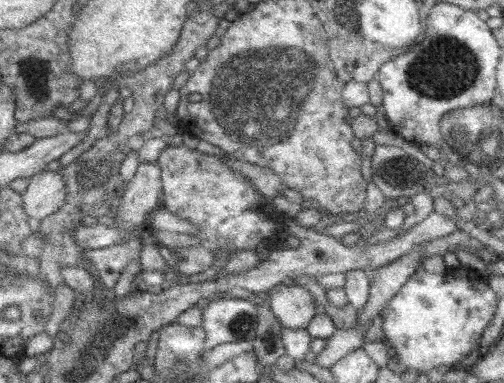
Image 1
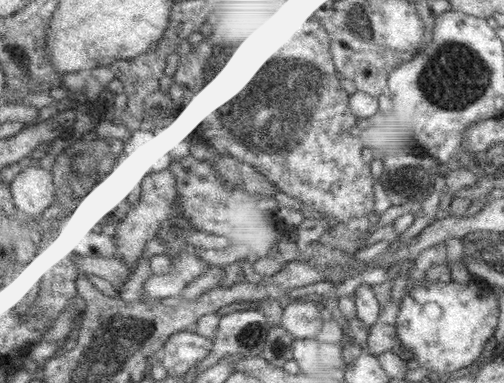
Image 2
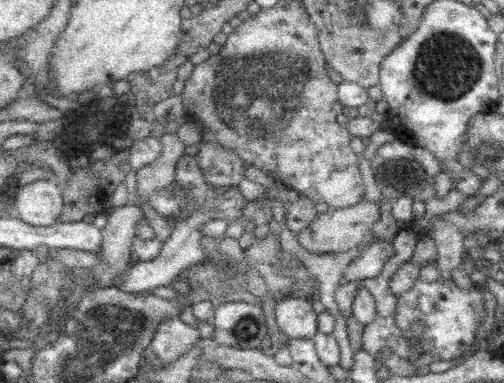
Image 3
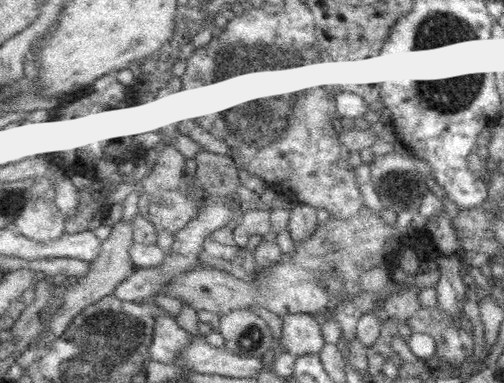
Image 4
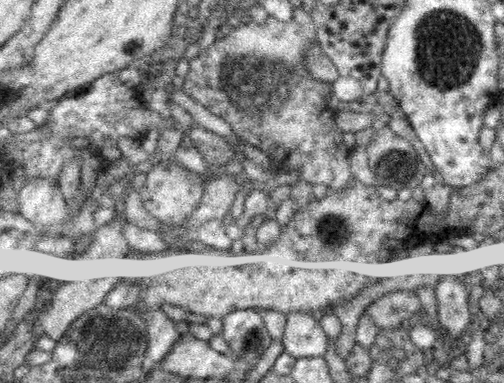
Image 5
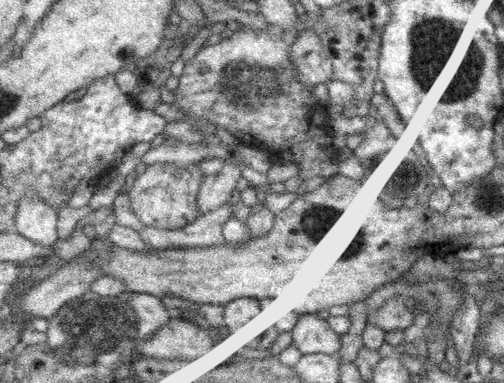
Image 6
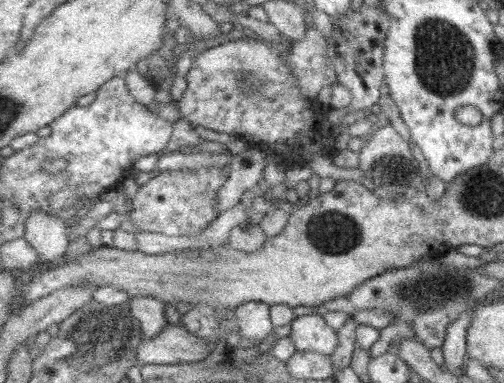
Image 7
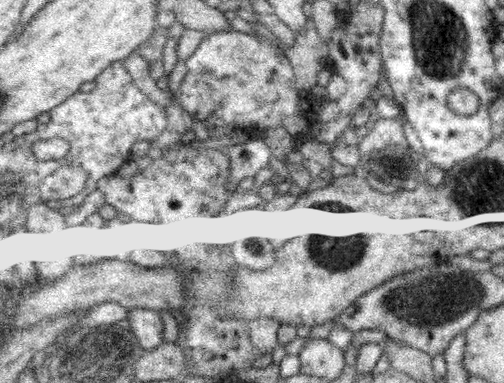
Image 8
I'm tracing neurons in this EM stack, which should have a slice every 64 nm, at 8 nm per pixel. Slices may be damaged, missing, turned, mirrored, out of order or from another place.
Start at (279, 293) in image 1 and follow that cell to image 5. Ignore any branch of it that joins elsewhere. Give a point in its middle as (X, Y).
(306, 338)

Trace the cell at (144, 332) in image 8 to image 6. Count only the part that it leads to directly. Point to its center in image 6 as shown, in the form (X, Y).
(154, 314)

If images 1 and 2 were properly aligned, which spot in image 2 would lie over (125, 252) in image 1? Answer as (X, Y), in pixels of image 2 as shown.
(135, 263)

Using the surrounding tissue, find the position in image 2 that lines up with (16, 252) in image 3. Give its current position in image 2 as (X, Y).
(11, 247)

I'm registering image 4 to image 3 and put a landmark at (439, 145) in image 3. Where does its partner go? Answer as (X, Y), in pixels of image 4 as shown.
(440, 156)

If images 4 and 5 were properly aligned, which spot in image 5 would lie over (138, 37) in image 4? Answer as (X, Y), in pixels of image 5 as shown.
(139, 38)

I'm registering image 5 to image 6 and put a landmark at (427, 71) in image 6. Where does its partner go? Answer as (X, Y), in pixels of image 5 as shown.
(432, 62)

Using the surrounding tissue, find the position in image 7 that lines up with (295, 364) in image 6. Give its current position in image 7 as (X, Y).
(290, 360)

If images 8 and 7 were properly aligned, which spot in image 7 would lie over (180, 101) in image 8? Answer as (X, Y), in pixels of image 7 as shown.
(182, 111)

